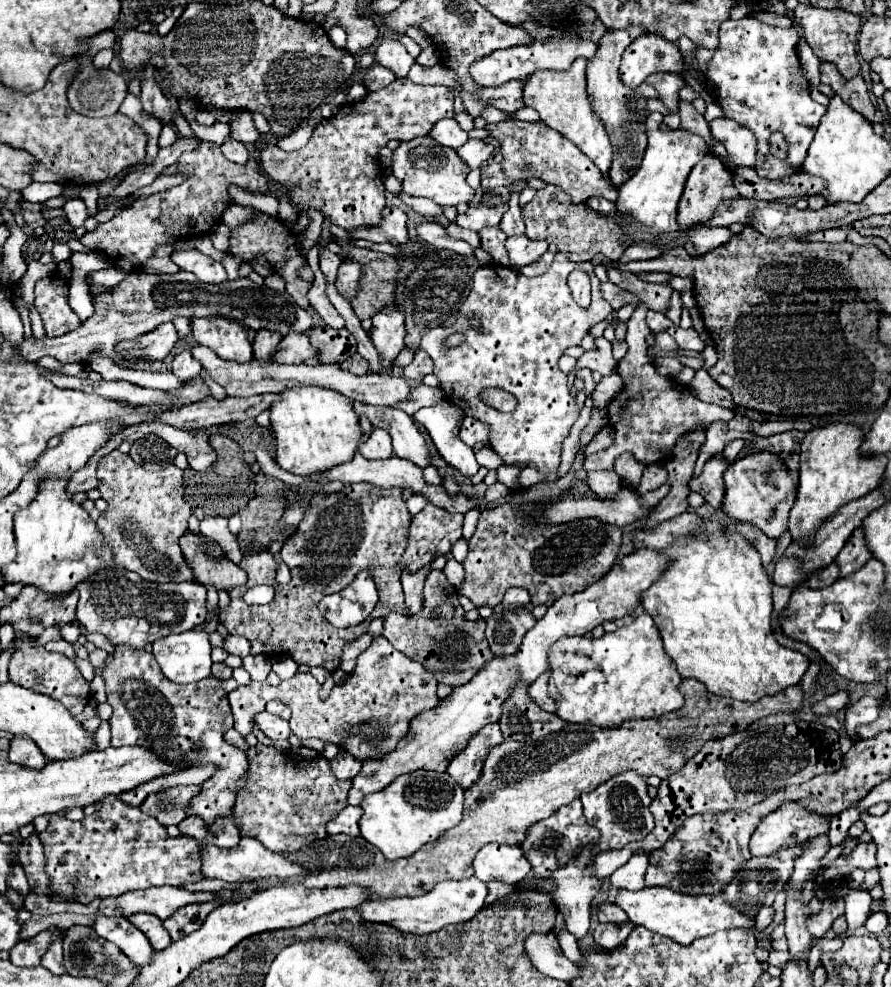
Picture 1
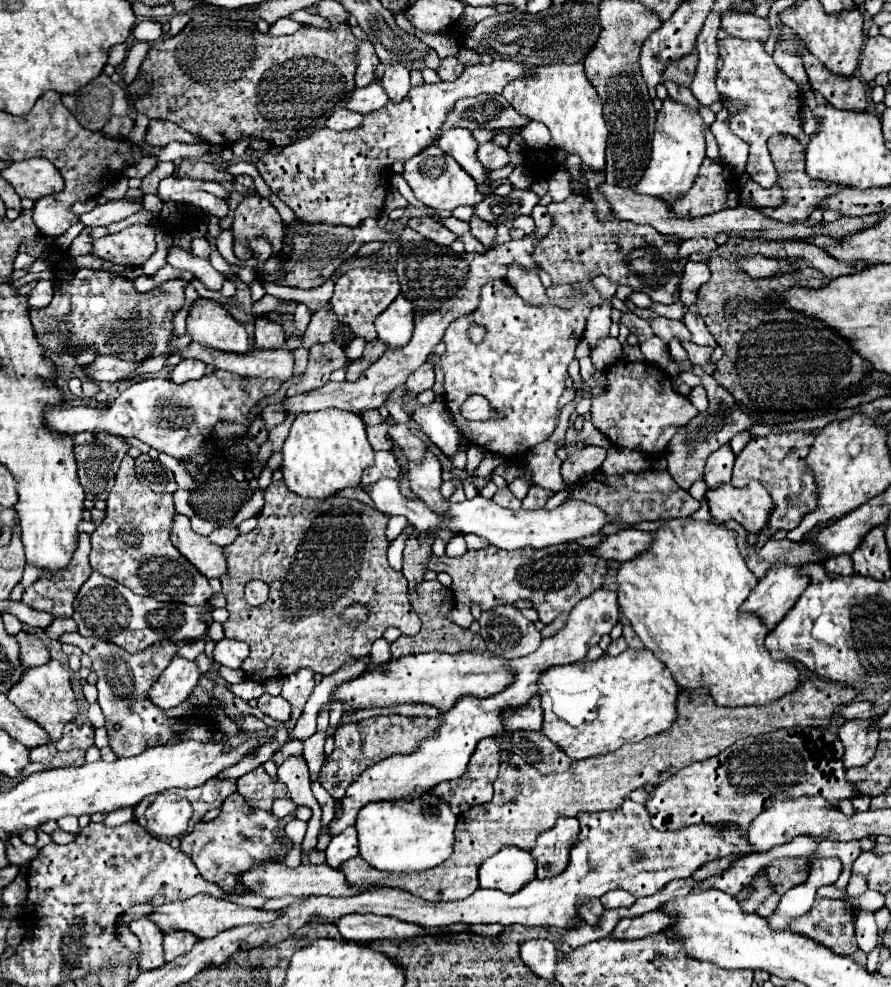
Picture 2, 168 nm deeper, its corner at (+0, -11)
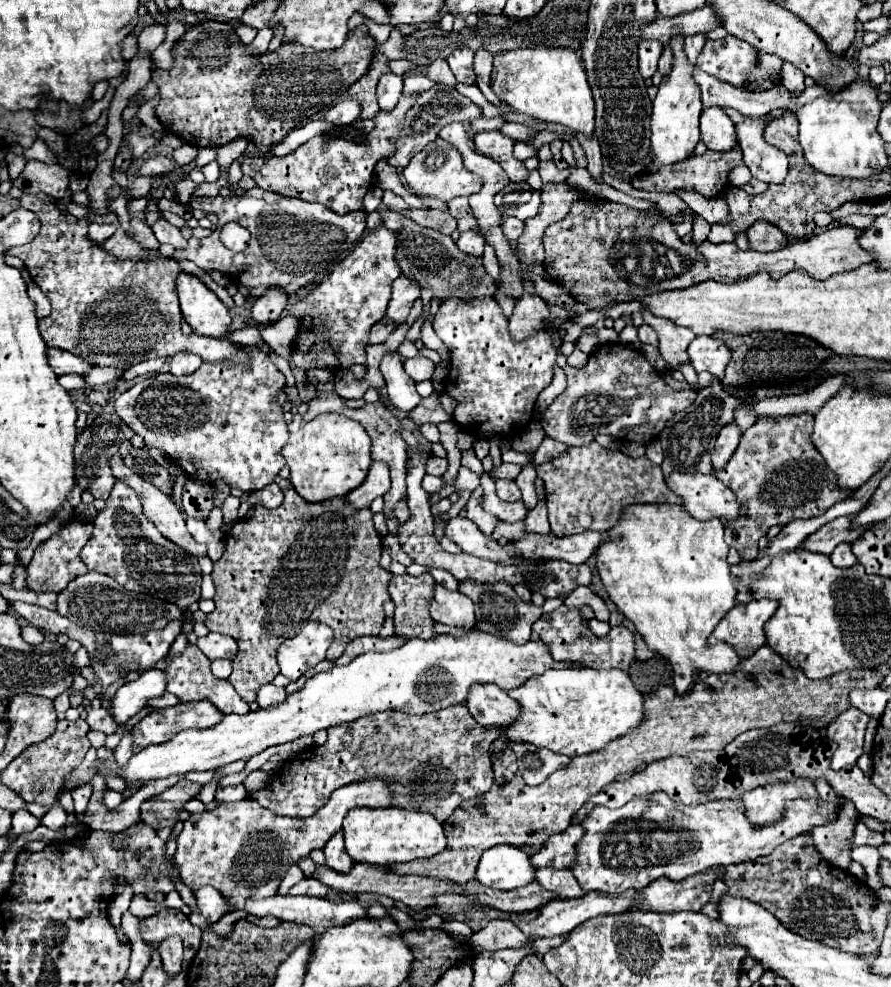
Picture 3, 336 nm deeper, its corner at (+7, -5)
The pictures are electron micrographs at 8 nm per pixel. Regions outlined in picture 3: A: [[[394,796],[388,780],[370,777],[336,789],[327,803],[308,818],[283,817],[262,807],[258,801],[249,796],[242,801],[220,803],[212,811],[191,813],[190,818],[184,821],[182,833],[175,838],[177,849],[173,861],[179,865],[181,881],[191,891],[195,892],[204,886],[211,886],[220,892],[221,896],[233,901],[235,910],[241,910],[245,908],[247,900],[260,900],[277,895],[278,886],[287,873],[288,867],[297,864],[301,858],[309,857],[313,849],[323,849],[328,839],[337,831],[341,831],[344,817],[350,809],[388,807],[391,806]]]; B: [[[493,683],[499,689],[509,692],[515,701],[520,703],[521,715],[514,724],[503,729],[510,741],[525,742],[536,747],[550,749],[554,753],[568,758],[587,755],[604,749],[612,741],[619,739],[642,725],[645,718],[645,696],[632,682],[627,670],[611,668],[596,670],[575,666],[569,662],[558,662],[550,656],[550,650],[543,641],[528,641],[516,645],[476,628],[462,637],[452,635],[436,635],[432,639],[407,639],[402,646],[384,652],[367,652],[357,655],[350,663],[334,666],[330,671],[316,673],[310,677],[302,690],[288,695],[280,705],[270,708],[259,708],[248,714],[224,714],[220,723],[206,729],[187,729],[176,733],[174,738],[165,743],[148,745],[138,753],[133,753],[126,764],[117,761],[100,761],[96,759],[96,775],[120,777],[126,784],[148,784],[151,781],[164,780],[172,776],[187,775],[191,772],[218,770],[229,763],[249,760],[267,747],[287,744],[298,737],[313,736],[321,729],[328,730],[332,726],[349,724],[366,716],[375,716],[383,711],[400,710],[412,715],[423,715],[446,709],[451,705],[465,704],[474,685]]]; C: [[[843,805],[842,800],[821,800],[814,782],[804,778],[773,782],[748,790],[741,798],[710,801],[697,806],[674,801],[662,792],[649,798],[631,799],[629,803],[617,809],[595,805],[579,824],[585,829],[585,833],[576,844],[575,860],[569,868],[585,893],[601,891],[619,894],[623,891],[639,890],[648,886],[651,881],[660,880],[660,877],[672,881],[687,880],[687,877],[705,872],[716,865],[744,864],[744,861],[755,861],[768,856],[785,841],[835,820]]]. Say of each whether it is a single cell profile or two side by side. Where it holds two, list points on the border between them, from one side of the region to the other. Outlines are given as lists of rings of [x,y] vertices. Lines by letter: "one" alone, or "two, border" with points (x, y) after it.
A: one
B: two, border (575, 666), (547, 668), (539, 674), (530, 676), (509, 692)
C: two, border (741, 797), (743, 814), (758, 826), (780, 821), (784, 805), (790, 799), (820, 800)

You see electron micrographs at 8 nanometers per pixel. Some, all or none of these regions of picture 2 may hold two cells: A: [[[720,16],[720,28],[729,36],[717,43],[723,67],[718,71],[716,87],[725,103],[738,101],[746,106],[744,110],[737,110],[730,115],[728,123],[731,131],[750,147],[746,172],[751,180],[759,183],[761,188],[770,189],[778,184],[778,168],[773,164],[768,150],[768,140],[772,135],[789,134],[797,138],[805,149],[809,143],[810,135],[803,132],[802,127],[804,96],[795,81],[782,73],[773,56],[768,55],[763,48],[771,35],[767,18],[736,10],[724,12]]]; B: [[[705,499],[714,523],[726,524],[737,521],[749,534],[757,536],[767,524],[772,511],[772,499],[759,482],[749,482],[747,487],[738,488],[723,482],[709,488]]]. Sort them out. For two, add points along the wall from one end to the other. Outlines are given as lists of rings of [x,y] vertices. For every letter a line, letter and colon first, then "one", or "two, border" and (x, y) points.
A: two, border (729, 36), (747, 39), (755, 38), (763, 43)
B: one

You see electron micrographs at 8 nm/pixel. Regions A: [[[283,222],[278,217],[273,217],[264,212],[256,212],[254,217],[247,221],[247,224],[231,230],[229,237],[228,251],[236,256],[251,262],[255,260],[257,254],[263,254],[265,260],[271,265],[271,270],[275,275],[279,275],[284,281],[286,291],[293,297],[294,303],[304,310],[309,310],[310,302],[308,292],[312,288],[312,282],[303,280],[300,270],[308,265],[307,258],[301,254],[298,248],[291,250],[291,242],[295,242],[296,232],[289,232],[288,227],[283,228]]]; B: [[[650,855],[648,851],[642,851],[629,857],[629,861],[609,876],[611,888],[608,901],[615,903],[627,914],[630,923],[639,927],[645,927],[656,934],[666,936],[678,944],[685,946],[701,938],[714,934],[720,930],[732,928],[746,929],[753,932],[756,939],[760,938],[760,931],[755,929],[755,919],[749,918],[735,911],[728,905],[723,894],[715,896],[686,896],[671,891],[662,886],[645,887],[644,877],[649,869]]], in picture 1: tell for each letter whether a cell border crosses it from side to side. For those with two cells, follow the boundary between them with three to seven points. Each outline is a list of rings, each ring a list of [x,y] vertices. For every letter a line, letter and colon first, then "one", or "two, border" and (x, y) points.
A: one
B: two, border (644, 887), (634, 890), (620, 888), (615, 893), (614, 902)

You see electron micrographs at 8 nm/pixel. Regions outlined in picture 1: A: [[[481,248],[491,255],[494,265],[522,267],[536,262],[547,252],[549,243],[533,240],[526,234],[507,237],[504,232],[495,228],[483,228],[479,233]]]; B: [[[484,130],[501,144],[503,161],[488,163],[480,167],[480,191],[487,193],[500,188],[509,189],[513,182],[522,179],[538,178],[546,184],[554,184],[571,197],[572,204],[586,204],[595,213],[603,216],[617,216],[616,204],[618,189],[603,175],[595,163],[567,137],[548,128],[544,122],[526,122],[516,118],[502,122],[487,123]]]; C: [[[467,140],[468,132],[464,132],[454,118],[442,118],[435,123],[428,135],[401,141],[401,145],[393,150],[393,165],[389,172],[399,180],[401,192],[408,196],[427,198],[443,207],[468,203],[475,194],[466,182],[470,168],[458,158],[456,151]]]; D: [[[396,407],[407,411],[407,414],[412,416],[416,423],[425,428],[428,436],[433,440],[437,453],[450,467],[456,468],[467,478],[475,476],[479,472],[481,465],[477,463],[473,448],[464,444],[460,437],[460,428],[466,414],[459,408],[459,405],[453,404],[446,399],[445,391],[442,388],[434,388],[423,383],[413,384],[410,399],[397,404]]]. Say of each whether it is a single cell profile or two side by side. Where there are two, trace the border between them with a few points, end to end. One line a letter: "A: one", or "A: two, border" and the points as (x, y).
A: two, border (507, 237), (504, 247), (510, 266)
B: two, border (586, 203), (591, 196), (602, 196), (613, 203)
C: two, border (428, 134), (442, 145), (455, 149)
D: two, border (445, 399), (433, 405), (421, 407), (412, 416)

